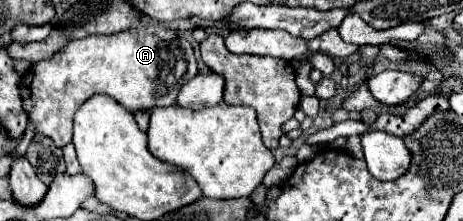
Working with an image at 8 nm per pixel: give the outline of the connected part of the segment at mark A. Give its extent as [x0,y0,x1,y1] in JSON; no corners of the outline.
[21,27,197,147]

